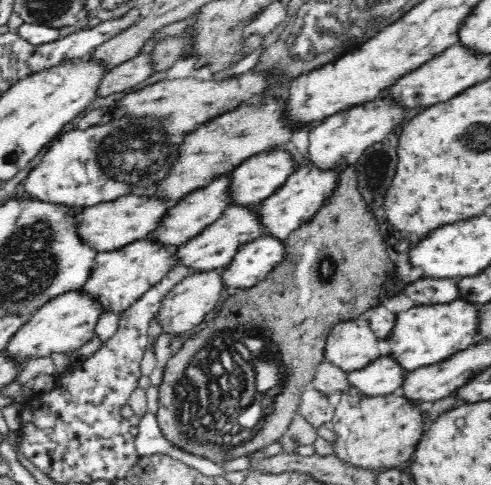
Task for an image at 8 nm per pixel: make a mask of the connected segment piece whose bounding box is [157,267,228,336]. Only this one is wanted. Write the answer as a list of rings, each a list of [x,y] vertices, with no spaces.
[[[218,267],[205,271],[194,271],[191,276],[184,278],[182,282],[174,286],[174,289],[166,294],[158,310],[158,322],[162,330],[172,333],[172,336],[180,336],[196,328],[204,320],[204,316],[216,308],[224,289],[228,289],[223,280],[224,269],[224,267]]]

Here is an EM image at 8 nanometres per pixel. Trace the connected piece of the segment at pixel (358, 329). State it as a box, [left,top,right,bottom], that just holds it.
[324,319,381,373]

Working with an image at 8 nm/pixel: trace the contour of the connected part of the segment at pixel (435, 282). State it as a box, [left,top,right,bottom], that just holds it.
[406,278,460,304]

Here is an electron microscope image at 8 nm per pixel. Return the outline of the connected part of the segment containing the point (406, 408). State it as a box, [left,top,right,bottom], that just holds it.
[332,390,428,469]

